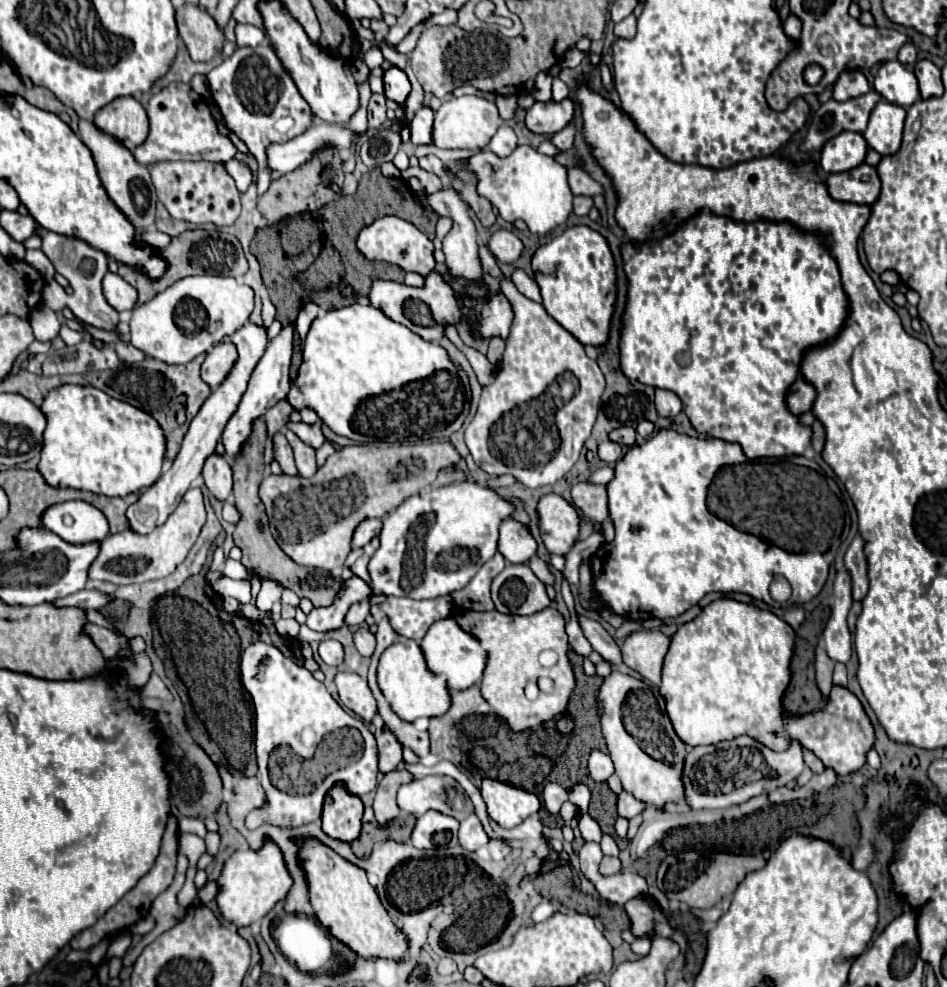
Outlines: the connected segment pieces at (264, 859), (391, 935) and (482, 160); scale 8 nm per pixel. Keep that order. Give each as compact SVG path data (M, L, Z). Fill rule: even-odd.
M267 840L261 848L253 850L249 846L239 848L223 866L221 878L219 878L219 894L217 904L221 910L221 916L237 926L247 926L257 920L261 920L265 914L273 910L273 906L287 898L293 886L293 878L285 866L285 858L281 848Z
M305 840L301 848L301 860L309 878L309 898L315 908L315 916L337 940L367 960L407 960L409 940L383 908L377 892L367 880L365 870L343 860L339 854L317 840Z
M517 146L505 158L497 156L491 150L479 150L461 164L475 176L477 194L487 198L499 210L503 220L515 222L521 218L537 236L549 234L571 214L573 194L567 184L565 166L557 164L551 156L545 156L531 146Z

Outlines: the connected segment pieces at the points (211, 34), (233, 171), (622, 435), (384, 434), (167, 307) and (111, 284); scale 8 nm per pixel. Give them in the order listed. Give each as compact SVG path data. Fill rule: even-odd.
M185 4L177 8L175 18L179 26L179 36L185 42L193 60L209 62L223 52L225 34L207 10L195 4Z
M233 160L233 162L225 162L225 168L233 176L239 192L247 192L249 184L251 184L251 170L247 168L247 164L241 164L239 160Z
M621 426L621 428L617 428L617 430L613 430L611 434L609 434L609 440L613 440L613 442L617 442L617 444L621 444L621 446L633 446L635 444L635 430L633 428L629 428L629 426Z
M353 304L339 310L329 310L315 318L305 338L303 364L297 380L291 384L287 402L297 410L305 406L313 408L335 434L347 436L355 442L415 444L423 442L425 438L437 438L441 430L455 422L469 402L469 390L465 370L451 360L443 346L423 340L419 334L393 322L373 306Z
M188 276L175 282L153 300L135 308L131 320L131 344L147 356L167 362L185 364L213 348L223 336L239 330L253 312L253 290L229 276Z
M107 272L103 278L103 294L117 312L131 310L137 302L137 292L121 276L111 272Z

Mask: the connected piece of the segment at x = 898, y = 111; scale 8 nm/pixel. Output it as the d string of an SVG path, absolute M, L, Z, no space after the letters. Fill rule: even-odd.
M879 100L869 116L869 124L867 130L863 132L863 138L881 156L893 154L901 146L903 122L905 122L905 108L891 104L887 100Z

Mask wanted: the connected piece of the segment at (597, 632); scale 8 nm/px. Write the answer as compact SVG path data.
M579 616L579 624L583 628L583 634L587 636L587 640L591 642L593 650L597 650L607 662L611 664L623 664L623 658L621 658L621 648L619 644L615 642L615 638L609 636L609 632L597 622L597 620L591 620L587 616Z

